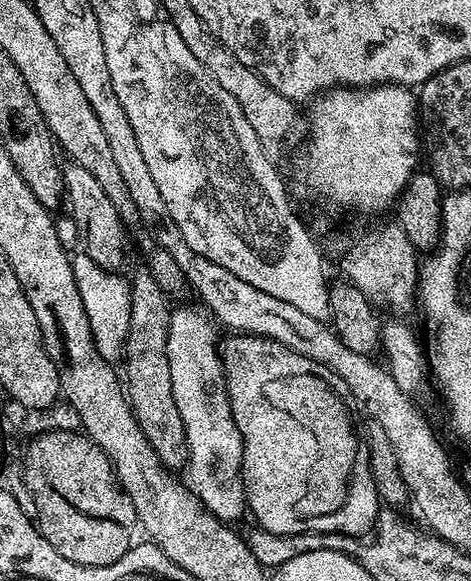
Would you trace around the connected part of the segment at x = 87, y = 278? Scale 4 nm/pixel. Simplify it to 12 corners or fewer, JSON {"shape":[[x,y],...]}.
{"shape":[[81,252],[76,288],[96,352],[123,357],[130,283]]}

